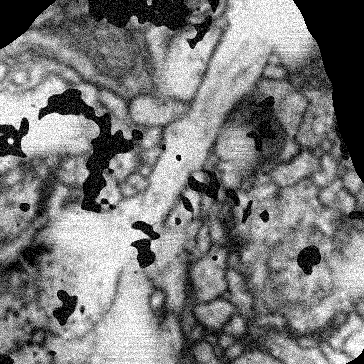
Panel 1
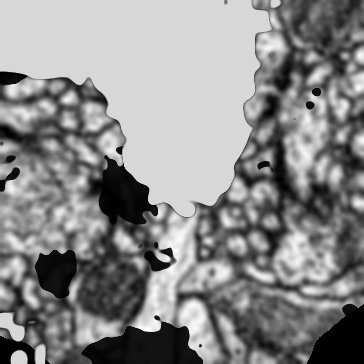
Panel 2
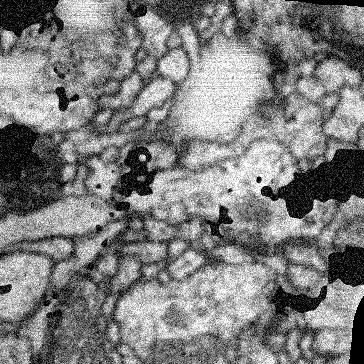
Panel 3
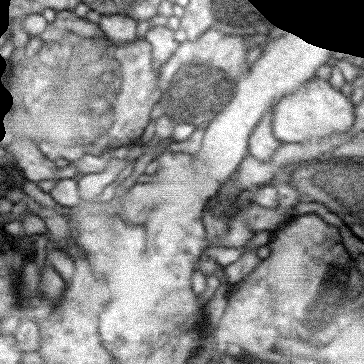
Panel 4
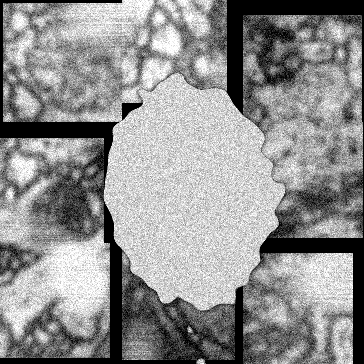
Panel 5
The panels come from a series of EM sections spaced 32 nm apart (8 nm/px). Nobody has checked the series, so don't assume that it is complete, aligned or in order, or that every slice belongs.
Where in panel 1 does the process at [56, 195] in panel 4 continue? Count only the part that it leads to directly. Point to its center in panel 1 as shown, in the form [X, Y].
[213, 315]

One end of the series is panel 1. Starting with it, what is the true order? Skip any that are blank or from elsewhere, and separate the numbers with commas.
1, 2, 5, 4, 3

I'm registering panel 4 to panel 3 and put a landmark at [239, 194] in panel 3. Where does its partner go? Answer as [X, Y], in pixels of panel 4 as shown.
[161, 304]

